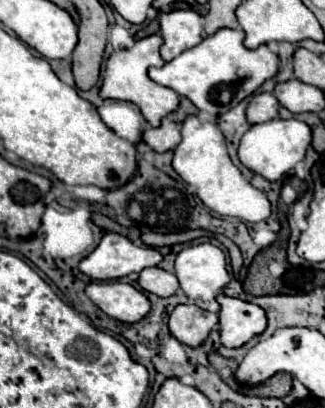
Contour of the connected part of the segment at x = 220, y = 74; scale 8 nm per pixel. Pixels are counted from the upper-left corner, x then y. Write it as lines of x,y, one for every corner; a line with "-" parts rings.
222,29
210,37
204,37
196,47
186,49
170,63
160,69
150,67
148,75
152,81
174,89
178,95
190,99
200,111
210,115
222,115
236,107
242,99
250,97
264,81
278,73
278,55
266,45
258,49
246,49
242,45
242,29

